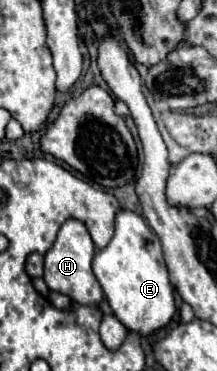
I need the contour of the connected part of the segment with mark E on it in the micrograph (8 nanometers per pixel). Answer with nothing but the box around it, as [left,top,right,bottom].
[92,210,176,336]

